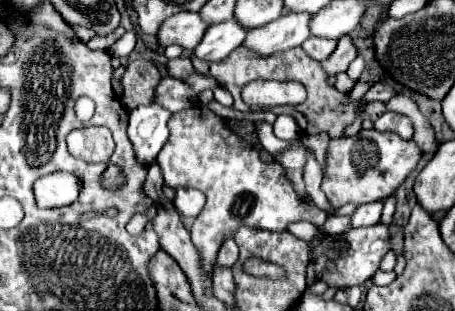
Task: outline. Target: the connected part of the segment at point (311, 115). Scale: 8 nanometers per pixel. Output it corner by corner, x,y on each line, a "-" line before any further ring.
237,48
235,52
231,52
225,60
209,64
203,60
193,58
193,66
197,68
197,72
211,76
217,80
217,84
229,90
233,96
233,108
237,110
257,110
257,106
247,106
241,100
241,88
251,82
251,80
297,80
307,88
307,100
303,104
297,106
275,106
269,110
275,110
275,114
289,114
297,120
299,130
303,134
321,134
321,132
329,132
331,138
341,138
345,126
349,126
355,118
355,110
365,106
363,100
359,102
351,102
347,94
337,92
333,86
327,84
327,74
323,72
321,64
317,60
311,60
303,48
293,48
281,54
273,54
269,58
255,58
251,52
247,52
245,48

